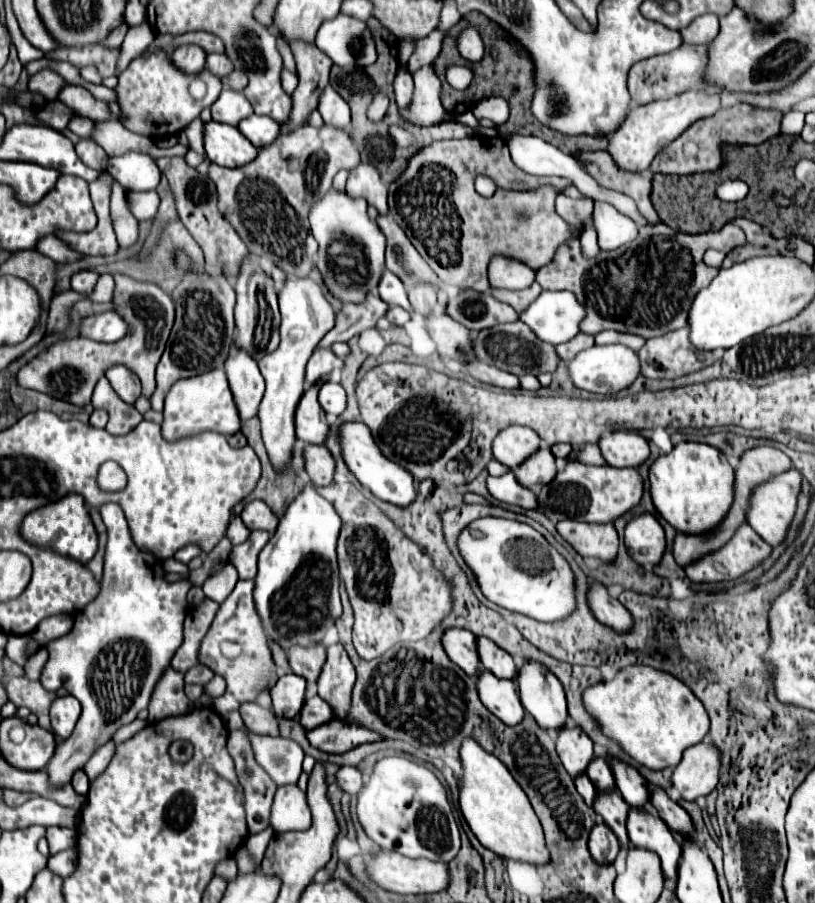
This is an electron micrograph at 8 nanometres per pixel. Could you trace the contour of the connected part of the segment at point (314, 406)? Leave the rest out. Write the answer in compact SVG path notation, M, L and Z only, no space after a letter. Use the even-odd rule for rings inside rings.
M326 375L316 385L310 387L302 395L300 405L296 409L296 437L304 443L324 445L324 441L330 433L326 413L324 413L324 409L320 409L320 403L318 403L319 388L328 380L329 375Z

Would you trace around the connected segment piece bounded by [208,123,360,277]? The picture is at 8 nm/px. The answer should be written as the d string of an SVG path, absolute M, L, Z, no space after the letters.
M328 123L322 127L310 127L302 125L300 129L294 129L288 135L282 135L276 139L272 145L262 147L256 161L238 167L238 169L228 169L220 165L210 165L210 179L218 187L218 209L222 215L232 223L236 233L242 237L242 241L248 245L248 251L256 253L262 259L272 261L274 265L282 267L284 273L294 275L294 277L306 277L316 259L316 239L312 237L310 223L308 223L308 207L314 199L318 199L322 193L326 193L332 187L332 179L340 169L352 169L360 163L360 153L356 153L354 141L350 137L348 129L336 129Z

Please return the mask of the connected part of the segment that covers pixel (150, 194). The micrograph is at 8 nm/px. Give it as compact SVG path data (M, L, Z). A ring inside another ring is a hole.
M132 191L128 199L130 199L130 211L138 221L150 221L156 217L160 205L156 191L144 191L144 193Z

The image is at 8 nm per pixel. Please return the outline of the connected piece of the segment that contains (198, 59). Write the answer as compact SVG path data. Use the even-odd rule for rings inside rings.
M180 45L172 53L172 61L186 73L198 73L204 69L206 53L204 49L200 49L200 45Z

